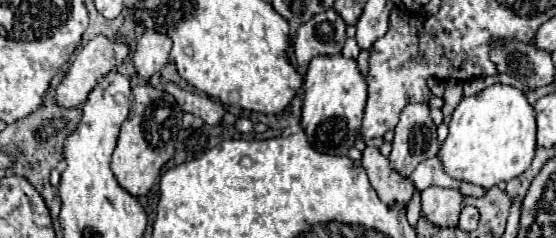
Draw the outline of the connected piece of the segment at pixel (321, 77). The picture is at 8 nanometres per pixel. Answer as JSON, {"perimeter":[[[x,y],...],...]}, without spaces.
{"perimeter":[[[342,55],[314,57],[304,77],[304,105],[302,105],[302,129],[308,135],[308,143],[328,155],[348,155],[360,133],[362,115],[366,107],[366,79],[360,75],[356,61]]]}

